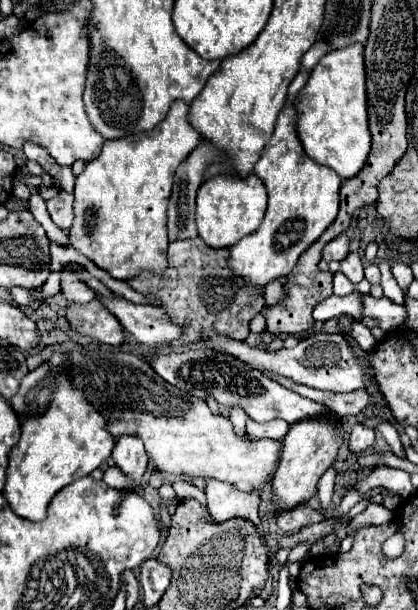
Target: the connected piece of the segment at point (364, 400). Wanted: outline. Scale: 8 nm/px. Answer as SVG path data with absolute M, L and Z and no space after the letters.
M265 372L271 380L277 380L281 386L305 396L305 398L311 398L313 402L321 402L323 406L331 408L333 412L337 412L337 416L353 416L353 414L359 414L367 404L369 404L369 396L365 390L357 390L357 392L347 392L347 394L333 394L333 392L323 392L323 390L313 390L309 386L299 386L299 384L293 384L293 380L285 380L285 376L273 376L273 372Z

